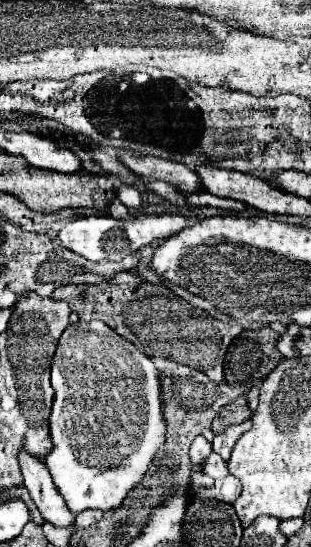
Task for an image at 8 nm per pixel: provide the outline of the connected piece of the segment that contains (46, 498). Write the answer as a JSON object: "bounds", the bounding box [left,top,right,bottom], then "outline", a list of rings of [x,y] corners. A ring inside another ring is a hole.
{"bounds":[18,451,74,525],"outline":[[[20,451],[18,461],[24,475],[24,485],[28,487],[42,517],[54,525],[74,523],[74,515],[68,511],[62,495],[54,487],[46,463],[36,455],[30,455],[30,451]]]}

